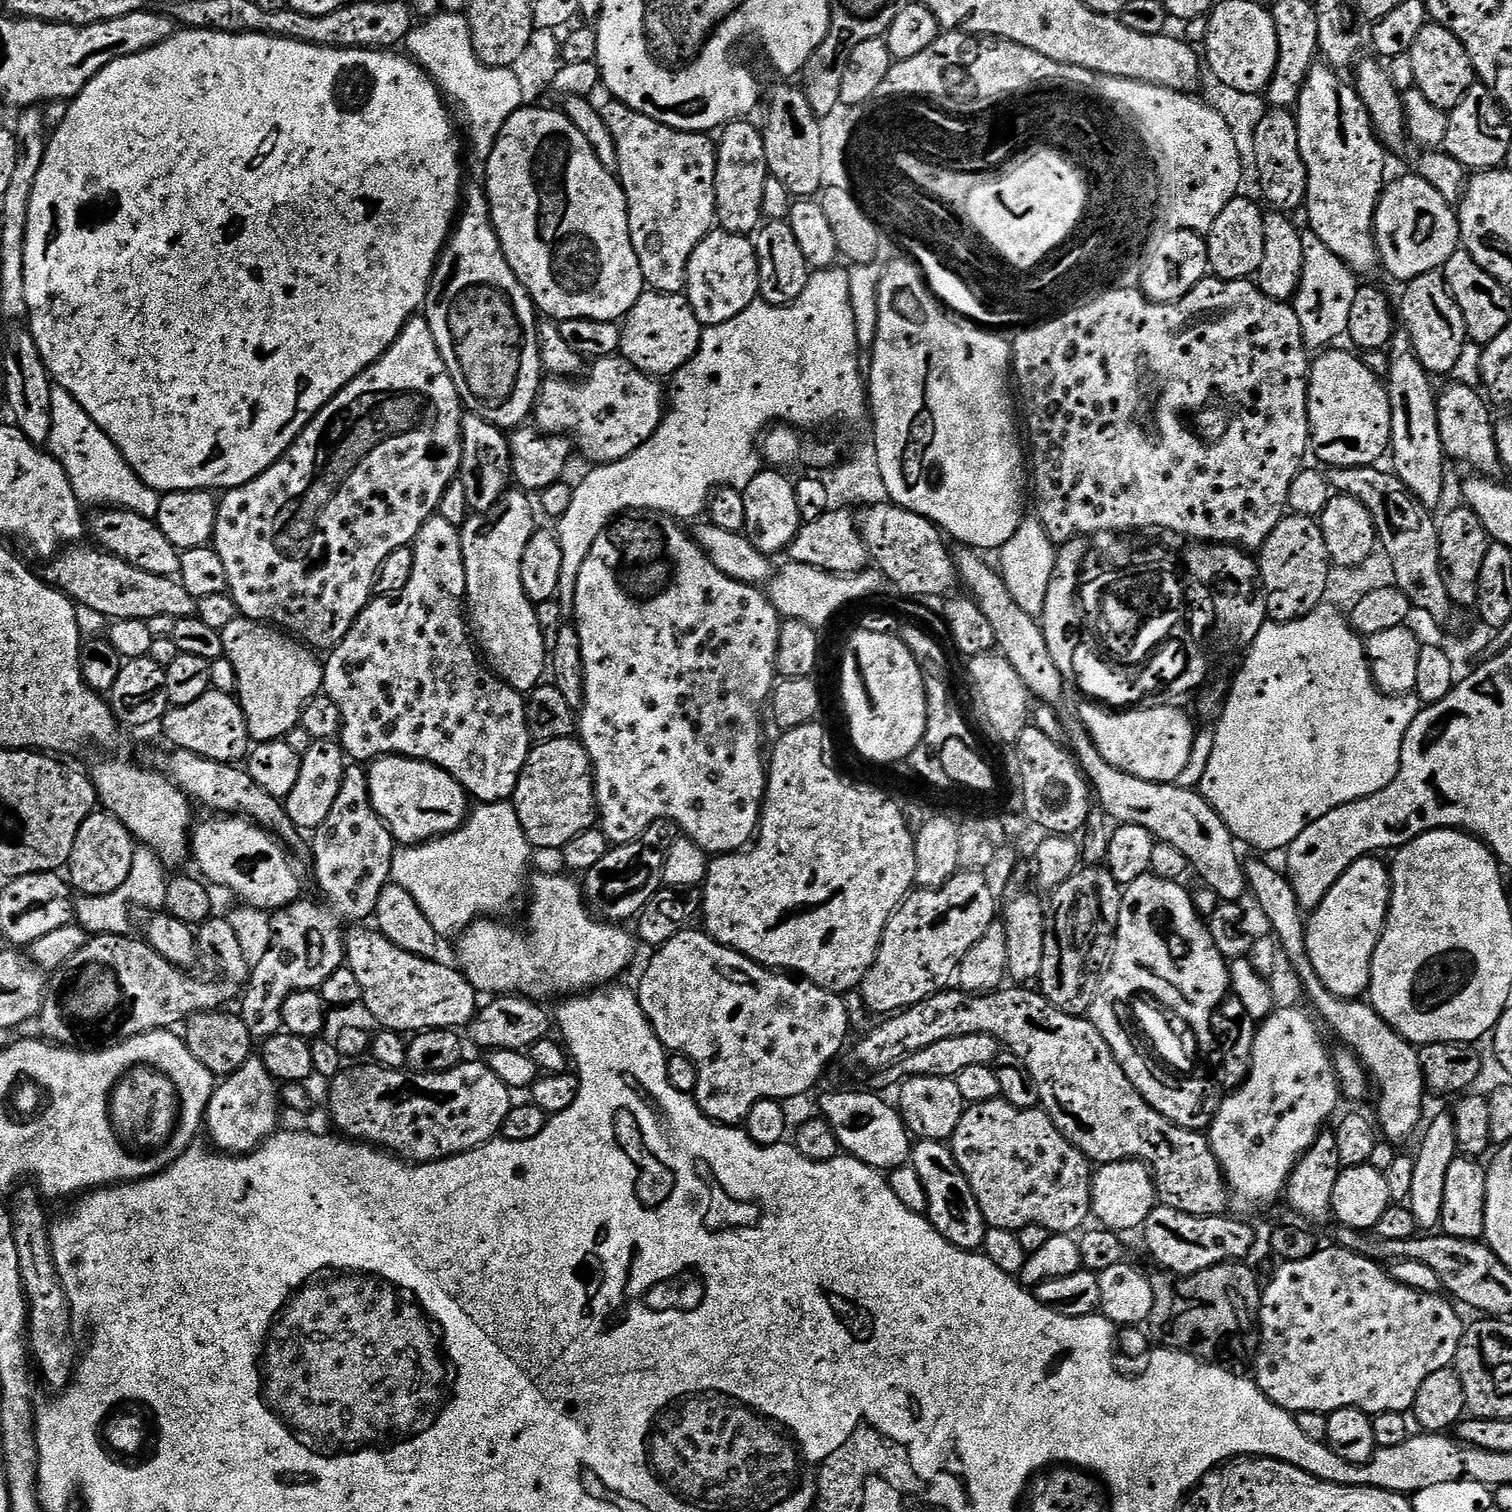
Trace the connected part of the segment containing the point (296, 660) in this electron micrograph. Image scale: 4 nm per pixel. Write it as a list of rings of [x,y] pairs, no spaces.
[[[237,615],[230,626],[220,633],[224,656],[234,666],[236,692],[240,708],[248,720],[248,735],[253,741],[282,740],[288,732],[300,727],[302,710],[316,696],[321,695],[324,686],[324,666],[319,656],[307,644],[258,620],[248,620]]]

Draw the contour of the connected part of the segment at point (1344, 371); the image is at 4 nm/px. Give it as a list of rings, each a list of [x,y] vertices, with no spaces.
[[[1324,350],[1311,361],[1308,373],[1308,421],[1310,422],[1311,451],[1321,460],[1321,465],[1328,464],[1329,469],[1349,468],[1376,464],[1385,459],[1392,443],[1392,411],[1388,401],[1387,387],[1381,377],[1376,376],[1365,366],[1359,355],[1351,356],[1348,352]]]

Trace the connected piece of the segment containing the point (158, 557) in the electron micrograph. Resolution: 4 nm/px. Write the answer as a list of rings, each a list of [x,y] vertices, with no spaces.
[[[105,507],[96,517],[90,520],[90,536],[93,536],[95,543],[99,545],[103,551],[110,552],[112,555],[122,558],[126,562],[130,562],[130,566],[138,566],[138,570],[146,570],[146,574],[158,574],[159,576],[170,576],[173,578],[180,575],[180,553],[181,549],[174,546],[174,542],[170,542],[170,538],[166,538],[166,534],[162,534],[162,530],[156,525],[155,519],[142,514],[134,514],[125,508]]]

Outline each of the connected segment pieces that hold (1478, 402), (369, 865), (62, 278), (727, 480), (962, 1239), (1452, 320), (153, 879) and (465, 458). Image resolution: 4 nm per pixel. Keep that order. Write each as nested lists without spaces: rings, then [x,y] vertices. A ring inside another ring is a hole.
[[[1459,382],[1449,383],[1445,392],[1439,393],[1436,401],[1438,410],[1438,430],[1442,434],[1444,455],[1449,461],[1457,460],[1460,464],[1472,468],[1473,473],[1489,478],[1501,471],[1502,465],[1498,458],[1498,446],[1494,438],[1494,416],[1488,413],[1488,404],[1476,393],[1477,389],[1470,384]]]
[[[352,762],[344,769],[344,777],[342,778],[341,790],[338,792],[337,798],[334,800],[334,806],[330,809],[330,814],[327,815],[326,820],[314,831],[312,840],[312,864],[316,867],[316,880],[320,883],[320,888],[324,891],[324,896],[332,905],[329,908],[323,908],[320,904],[311,904],[307,898],[301,898],[295,904],[289,904],[287,908],[277,908],[275,912],[271,913],[272,921],[272,941],[266,954],[263,955],[262,960],[257,964],[251,965],[248,983],[242,992],[242,999],[239,1001],[238,1014],[246,1022],[246,1026],[250,1030],[250,1034],[260,1042],[266,1041],[271,1036],[275,1036],[277,1032],[283,1029],[283,1002],[288,996],[298,991],[310,991],[312,989],[320,990],[323,984],[335,971],[339,968],[345,967],[346,957],[344,954],[344,942],[346,939],[345,929],[340,929],[343,926],[344,920],[356,920],[352,922],[364,922],[364,920],[375,913],[378,906],[378,894],[382,894],[382,890],[392,880],[392,857],[396,855],[398,848],[392,838],[392,832],[388,829],[388,825],[381,820],[379,814],[374,810],[372,799],[370,798],[370,790],[368,789],[368,773],[359,763]]]
[[[193,28],[193,29],[191,29],[191,30],[180,30],[180,31],[177,31],[177,32],[176,32],[176,33],[175,33],[175,34],[173,34],[173,36],[172,36],[172,37],[171,37],[171,38],[170,38],[170,39],[168,39],[168,40],[167,40],[167,41],[166,41],[166,42],[162,42],[162,43],[161,43],[161,44],[159,44],[159,45],[158,45],[158,46],[154,46],[154,47],[153,47],[153,48],[151,48],[151,49],[150,49],[150,50],[146,50],[146,51],[145,51],[145,52],[139,52],[139,53],[138,53],[138,54],[134,54],[134,55],[133,55],[133,56],[127,56],[127,57],[126,57],[126,58],[118,58],[118,59],[117,59],[117,60],[115,60],[115,61],[114,61],[114,62],[110,62],[110,66],[106,66],[106,67],[105,67],[105,68],[104,68],[104,69],[103,69],[103,70],[102,70],[102,71],[101,71],[101,72],[99,72],[99,73],[98,73],[98,74],[97,74],[97,75],[96,75],[96,76],[95,76],[95,78],[94,78],[94,79],[93,79],[93,80],[91,80],[91,82],[89,82],[89,84],[88,84],[88,85],[86,85],[86,87],[85,87],[85,88],[84,88],[84,89],[82,89],[82,91],[81,91],[81,92],[79,92],[79,94],[77,94],[77,96],[75,96],[75,98],[74,98],[74,99],[73,99],[73,100],[72,100],[72,101],[71,101],[71,103],[69,103],[69,104],[68,104],[68,105],[67,105],[67,108],[68,108],[68,107],[69,107],[69,108],[68,108],[68,113],[66,113],[66,114],[65,114],[65,116],[64,116],[64,121],[62,121],[62,122],[61,122],[61,124],[60,124],[60,125],[58,125],[58,126],[57,126],[57,128],[56,128],[56,133],[54,133],[54,131],[53,131],[53,132],[52,132],[52,133],[51,133],[51,136],[50,136],[50,139],[49,139],[49,140],[48,140],[48,141],[47,141],[47,148],[46,148],[46,150],[45,150],[45,157],[44,157],[44,158],[42,158],[42,166],[41,166],[41,169],[40,169],[40,170],[38,170],[38,176],[37,176],[37,178],[36,178],[36,181],[35,181],[35,182],[34,182],[34,183],[33,183],[33,188],[32,188],[32,196],[31,196],[31,197],[30,197],[30,198],[29,198],[29,206],[28,206],[28,210],[27,210],[27,212],[28,212],[28,222],[27,222],[27,224],[26,224],[26,225],[25,225],[25,227],[24,227],[24,228],[25,228],[25,290],[26,290],[26,302],[27,302],[27,303],[28,303],[28,315],[27,315],[27,317],[26,317],[26,320],[27,320],[27,323],[29,323],[29,322],[30,322],[30,323],[32,323],[32,325],[30,325],[30,331],[31,331],[31,334],[32,334],[32,337],[33,337],[33,338],[34,338],[34,339],[36,339],[36,345],[37,345],[37,346],[38,346],[38,350],[39,350],[39,351],[40,351],[40,356],[41,356],[41,358],[43,358],[43,360],[44,360],[44,365],[45,365],[45,366],[46,366],[46,367],[48,367],[48,375],[49,375],[49,376],[51,376],[51,377],[52,377],[52,379],[53,379],[53,381],[55,381],[55,383],[56,383],[56,384],[57,384],[57,385],[59,385],[59,387],[61,387],[61,388],[65,388],[65,389],[66,389],[66,390],[67,390],[67,391],[68,391],[68,393],[69,393],[69,394],[71,394],[71,395],[72,395],[72,397],[73,397],[73,398],[75,398],[75,400],[76,400],[76,401],[78,401],[78,403],[79,403],[79,404],[80,404],[80,405],[82,405],[82,406],[83,406],[83,407],[84,407],[84,409],[85,409],[85,410],[86,410],[86,414],[90,414],[90,418],[91,418],[91,419],[92,419],[92,421],[93,421],[93,422],[94,422],[94,423],[95,423],[95,424],[97,424],[97,425],[98,425],[98,427],[99,427],[99,428],[101,428],[101,429],[102,429],[102,430],[103,430],[103,431],[104,431],[104,433],[106,433],[106,434],[107,434],[107,436],[109,436],[109,438],[111,438],[111,439],[112,439],[112,441],[114,441],[114,443],[116,443],[116,445],[118,445],[118,446],[119,446],[119,448],[120,448],[120,452],[121,452],[121,454],[123,454],[123,455],[124,455],[124,457],[125,457],[125,458],[126,458],[126,462],[127,462],[127,463],[128,463],[128,464],[129,464],[129,465],[130,465],[130,466],[131,466],[131,468],[132,468],[132,469],[133,469],[133,470],[134,470],[134,474],[138,474],[138,478],[142,478],[142,482],[146,482],[146,486],[150,486],[150,487],[151,487],[151,488],[153,488],[153,489],[154,489],[154,491],[156,491],[156,492],[158,492],[158,493],[161,493],[161,494],[163,494],[163,493],[165,493],[165,492],[185,492],[185,491],[186,491],[186,490],[194,490],[194,491],[195,491],[195,492],[199,492],[199,491],[201,491],[201,490],[217,490],[217,489],[216,489],[216,488],[220,488],[220,489],[219,489],[219,490],[227,490],[227,489],[230,489],[230,488],[237,488],[237,487],[238,487],[238,486],[242,486],[242,485],[243,485],[243,484],[245,484],[245,483],[246,483],[246,482],[250,482],[250,481],[251,481],[251,480],[253,480],[253,478],[254,478],[254,477],[256,477],[256,476],[260,476],[260,475],[261,475],[261,474],[263,474],[263,472],[264,472],[264,471],[266,471],[266,469],[267,469],[267,468],[268,468],[268,467],[270,467],[270,465],[271,465],[271,464],[273,464],[273,462],[274,462],[274,461],[275,461],[275,460],[278,460],[278,459],[280,459],[280,457],[281,457],[281,456],[283,456],[283,455],[284,455],[284,453],[285,453],[285,452],[287,452],[287,450],[288,450],[288,448],[289,448],[289,446],[290,446],[290,445],[292,445],[292,443],[293,443],[293,442],[294,442],[294,441],[295,441],[295,440],[297,440],[297,439],[298,439],[298,438],[299,438],[299,436],[300,436],[300,431],[301,431],[301,430],[302,430],[302,429],[304,429],[304,427],[306,427],[306,426],[307,426],[307,424],[309,424],[309,422],[310,422],[310,421],[312,421],[312,419],[314,419],[314,418],[315,418],[315,416],[316,416],[316,415],[318,415],[318,414],[319,414],[319,412],[320,412],[320,410],[321,410],[321,408],[324,408],[324,407],[326,407],[326,406],[327,406],[327,404],[328,404],[328,403],[330,403],[330,402],[331,402],[331,401],[332,401],[332,400],[333,400],[333,399],[334,399],[334,397],[336,397],[336,396],[337,396],[337,395],[338,395],[338,394],[339,394],[339,392],[341,392],[341,390],[343,390],[343,389],[344,389],[344,388],[345,388],[345,386],[346,386],[346,385],[348,385],[348,384],[349,384],[349,382],[350,382],[350,381],[352,381],[352,380],[353,380],[353,378],[354,378],[354,377],[356,377],[356,376],[357,376],[357,375],[358,375],[358,374],[362,374],[362,373],[363,373],[363,372],[364,372],[364,371],[366,371],[366,370],[367,370],[367,368],[369,368],[369,367],[370,367],[370,365],[371,365],[371,364],[372,364],[372,363],[374,363],[374,362],[375,362],[375,361],[376,361],[376,359],[378,359],[378,358],[379,358],[379,356],[380,356],[380,355],[382,355],[382,353],[384,353],[384,352],[385,352],[385,350],[387,350],[387,349],[388,349],[388,347],[390,347],[390,345],[392,345],[392,344],[393,344],[393,342],[394,342],[394,341],[395,341],[395,340],[396,340],[396,339],[397,339],[397,338],[398,338],[398,334],[399,334],[399,333],[400,333],[400,331],[401,331],[401,330],[402,330],[402,329],[404,329],[404,328],[405,328],[405,327],[406,327],[406,325],[408,325],[408,321],[409,321],[409,320],[411,320],[411,319],[412,319],[412,317],[413,317],[413,316],[415,316],[415,315],[417,315],[417,313],[419,313],[419,312],[420,312],[420,311],[421,311],[421,309],[423,309],[423,306],[424,306],[424,302],[425,302],[425,300],[427,300],[427,299],[428,299],[428,287],[429,287],[429,286],[430,286],[430,285],[431,285],[431,284],[432,284],[432,273],[433,273],[433,272],[435,272],[435,271],[436,271],[436,269],[437,269],[437,267],[438,267],[438,261],[439,261],[439,259],[440,259],[440,254],[441,254],[441,252],[443,252],[443,251],[444,251],[444,249],[445,249],[445,247],[446,247],[446,245],[447,245],[447,243],[448,243],[448,238],[449,238],[449,236],[451,236],[451,235],[452,235],[452,230],[453,230],[453,227],[454,227],[454,225],[455,225],[455,223],[456,223],[456,221],[457,221],[457,219],[458,219],[458,213],[459,213],[459,212],[460,212],[460,211],[461,211],[461,208],[462,208],[462,189],[463,189],[463,188],[464,188],[464,187],[465,187],[465,184],[464,184],[464,164],[463,164],[463,162],[462,162],[462,161],[460,161],[460,136],[459,136],[459,134],[458,134],[458,133],[456,133],[456,124],[455,124],[455,122],[454,122],[454,121],[452,121],[452,116],[451,116],[451,114],[450,114],[450,113],[448,113],[448,108],[449,108],[449,105],[448,105],[448,104],[447,104],[447,103],[446,103],[446,100],[445,100],[445,97],[444,97],[444,96],[443,96],[443,95],[442,95],[442,93],[441,93],[441,91],[440,91],[440,89],[439,89],[439,88],[438,88],[438,87],[437,87],[437,84],[436,84],[436,81],[434,81],[434,80],[433,80],[433,79],[432,79],[432,78],[431,78],[431,77],[430,77],[430,76],[429,76],[429,75],[428,75],[428,73],[427,73],[427,72],[425,72],[425,71],[424,71],[424,70],[423,70],[423,69],[422,69],[422,68],[421,68],[421,67],[420,67],[420,65],[419,65],[419,64],[417,64],[417,63],[416,63],[416,61],[415,61],[415,60],[413,60],[413,59],[411,59],[411,58],[409,58],[409,57],[408,57],[408,56],[407,56],[407,55],[404,55],[404,54],[401,54],[401,56],[395,56],[395,55],[396,55],[396,54],[397,54],[397,53],[396,53],[396,52],[395,52],[395,51],[392,51],[392,50],[373,50],[373,49],[370,49],[370,48],[319,48],[319,47],[318,47],[318,46],[314,46],[314,45],[313,45],[313,44],[303,44],[303,43],[302,43],[302,42],[298,42],[298,41],[297,41],[297,40],[287,40],[287,39],[286,39],[286,38],[282,38],[282,37],[281,37],[281,36],[267,36],[267,35],[266,35],[266,34],[250,34],[250,33],[249,33],[249,32],[247,32],[247,33],[246,33],[246,34],[226,34],[226,33],[225,33],[225,32],[209,32],[209,31],[206,31],[206,32],[203,32],[203,31],[202,31],[202,30],[198,30],[198,29],[197,29],[197,28]]]
[[[842,266],[822,268],[813,271],[806,282],[806,290],[792,304],[767,304],[766,301],[757,298],[753,304],[746,306],[738,318],[730,318],[730,322],[722,322],[704,328],[698,350],[686,366],[677,370],[676,375],[671,377],[672,392],[670,388],[670,403],[667,405],[664,421],[660,423],[658,430],[634,454],[622,458],[613,464],[601,464],[593,467],[593,472],[588,472],[572,489],[572,501],[570,510],[559,517],[558,535],[562,546],[562,578],[558,601],[561,604],[561,614],[564,618],[573,617],[576,613],[576,598],[578,586],[578,574],[582,570],[582,562],[586,562],[586,554],[590,554],[590,546],[608,529],[608,525],[618,516],[629,512],[665,512],[668,516],[674,516],[681,522],[695,521],[705,515],[709,499],[717,488],[738,488],[743,490],[762,469],[762,452],[758,447],[758,441],[765,431],[776,425],[791,426],[797,430],[812,430],[808,428],[820,428],[823,424],[848,424],[851,420],[860,420],[869,415],[870,401],[866,391],[866,376],[860,373],[860,355],[862,349],[858,342],[858,334],[855,333],[854,311],[850,300],[850,278],[848,268]]]
[[[920,1140],[912,1150],[911,1167],[918,1170],[918,1178],[922,1178],[922,1186],[926,1186],[928,1199],[928,1220],[946,1238],[948,1244],[967,1252],[974,1252],[984,1247],[984,1239],[988,1233],[988,1224],[984,1221],[982,1210],[978,1206],[978,1198],[974,1198],[974,1190],[970,1190],[970,1182],[961,1174],[957,1160],[951,1147],[936,1140]]]
[[[1439,271],[1427,272],[1407,281],[1403,288],[1404,297],[1400,304],[1398,300],[1398,316],[1402,321],[1403,331],[1412,340],[1412,348],[1424,369],[1433,377],[1447,377],[1454,366],[1458,366],[1458,358],[1462,358],[1462,350],[1468,340],[1462,310],[1458,310],[1458,302],[1454,302],[1448,283]]]
[[[147,846],[137,847],[134,854],[134,866],[130,866],[130,874],[118,890],[105,896],[75,897],[75,923],[85,932],[98,936],[132,936],[132,908],[145,908],[148,914],[155,914],[164,908],[166,902],[166,886],[169,873],[164,873],[166,866],[158,858],[158,854]]]
[[[465,411],[460,418],[462,426],[462,458],[458,478],[466,488],[466,502],[473,513],[483,514],[491,510],[505,492],[509,491],[512,474],[512,455],[505,429],[486,422],[478,414]]]

